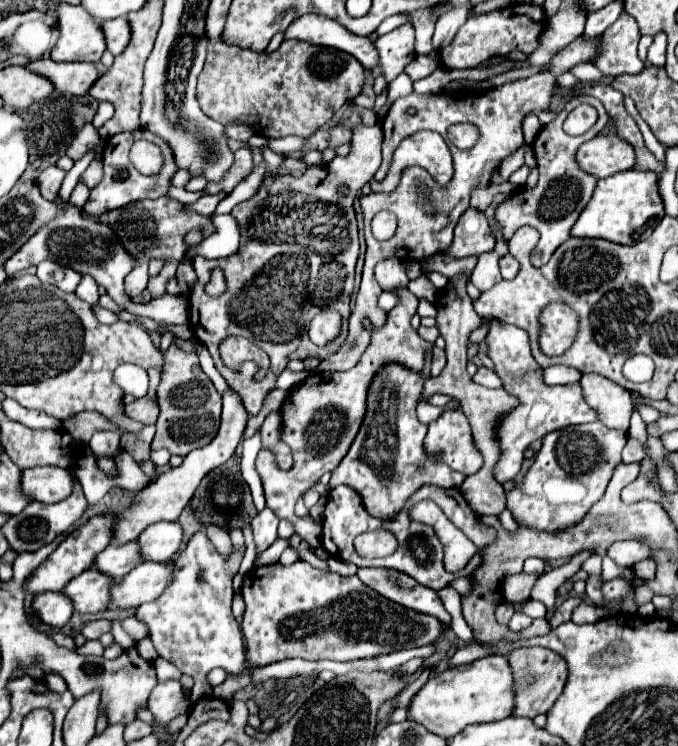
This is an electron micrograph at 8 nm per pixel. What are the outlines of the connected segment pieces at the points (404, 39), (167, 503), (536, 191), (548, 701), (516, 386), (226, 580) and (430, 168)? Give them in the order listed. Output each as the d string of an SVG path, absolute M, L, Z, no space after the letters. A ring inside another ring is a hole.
M408 23L378 37L374 41L374 45L378 49L380 61L372 69L372 75L374 77L382 75L386 81L392 81L396 75L400 75L404 71L404 67L408 65L408 61L412 61L412 57L416 57L414 29Z
M226 391L222 393L222 403L224 403L224 409L222 409L222 423L220 423L220 429L218 429L218 435L202 449L194 449L190 451L186 457L184 457L184 463L180 467L172 467L170 471L162 473L152 485L148 485L146 489L142 489L140 493L136 493L130 501L130 507L124 509L122 513L116 515L114 523L112 523L112 541L118 543L118 545L124 545L124 543L130 543L130 541L136 541L138 535L148 527L148 525L154 525L158 521L176 521L178 515L182 513L182 509L188 505L188 501L192 499L194 491L198 489L200 481L216 467L220 467L222 463L226 463L242 435L244 435L244 429L246 429L246 421L248 421L248 411L244 409L244 401L242 397L236 393L236 391Z
M578 97L574 101L569 101L564 109L548 123L544 125L532 147L534 147L534 157L538 161L538 183L532 189L520 187L520 191L514 191L508 199L504 199L502 203L498 203L496 207L496 223L498 223L498 231L502 233L502 237L508 241L518 227L530 225L540 233L540 241L536 245L536 249L532 251L532 265L534 267L542 267L548 263L548 259L552 257L552 253L568 239L568 233L572 229L572 225L576 223L576 217L580 215L580 209L584 209L584 205L590 201L592 197L592 189L596 187L596 177L588 177L588 173L580 173L580 169L576 169L576 149L594 137L594 127L590 131L586 131L584 135L572 137L566 135L562 129L562 122L566 116L576 108L576 105L588 103L598 111L598 121L594 127L604 127L604 123L608 123L608 115L604 113L604 107L600 105L600 101L596 101L594 97ZM548 143L548 147L546 147Z
M522 647L510 651L508 663L512 667L512 677L514 677L512 689L516 695L512 715L534 719L540 713L548 713L566 685L566 673L568 673L566 661L560 659L558 653L548 651L544 647Z
M494 319L490 323L490 331L484 343L488 347L486 353L494 363L494 373L502 379L502 387L520 401L512 411L500 415L498 425L496 425L500 459L494 465L494 477L498 483L506 483L514 479L516 473L520 471L520 465L524 459L522 453L532 441L542 439L550 431L596 421L596 413L592 413L592 409L584 405L584 397L580 397L580 383L572 383L572 385L546 385L544 383L544 377L542 377L544 371L538 367L538 363L534 361L530 353L528 333L524 329Z
M196 531L192 539L188 541L186 549L176 557L174 561L174 573L172 583L164 593L144 603L136 609L136 617L144 621L150 629L150 639L158 651L158 655L172 665L176 665L184 675L194 679L194 686L190 693L193 703L200 701L200 697L213 696L212 687L206 681L206 675L214 667L224 667L228 675L242 675L248 673L252 683L264 683L268 679L292 679L292 677L306 677L313 671L328 670L336 675L344 675L352 669L360 671L374 671L374 669L396 669L398 665L406 663L412 657L430 657L436 653L436 645L426 645L420 649L410 651L398 651L392 655L372 657L372 659L360 659L360 661L335 662L330 660L302 661L302 659L286 659L278 663L270 663L268 667L256 667L248 665L246 661L246 649L240 625L236 623L232 615L232 577L238 573L238 567L242 563L244 551L232 549L230 557L224 557L216 551L212 541L204 531Z
M418 131L398 145L388 177L384 181L376 181L376 185L370 185L372 191L394 189L400 181L402 169L408 165L424 167L436 181L440 181L440 185L452 177L452 153L444 137L436 131Z

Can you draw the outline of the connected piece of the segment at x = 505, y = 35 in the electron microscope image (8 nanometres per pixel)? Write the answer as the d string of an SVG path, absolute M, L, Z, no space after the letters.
M522 3L522 5L516 5L514 9L506 7L506 9L482 13L482 15L472 15L460 27L456 39L446 49L440 51L442 65L450 69L473 68L480 65L482 59L490 59L492 55L506 55L514 49L530 55L534 53L540 41L542 27L544 27L544 11L542 7L536 7L532 3Z

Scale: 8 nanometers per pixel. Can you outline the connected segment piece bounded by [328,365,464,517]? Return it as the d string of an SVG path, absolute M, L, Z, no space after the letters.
M388 365L382 369L368 391L368 411L364 417L364 425L356 435L346 457L332 471L328 487L334 489L338 485L348 485L356 489L366 509L374 517L388 517L402 509L404 501L416 493L422 485L438 485L438 487L460 487L464 481L462 473L448 469L444 463L436 463L424 451L424 437L428 425L420 423L416 417L416 405L422 393L422 385L426 379L420 373L412 373L398 365Z

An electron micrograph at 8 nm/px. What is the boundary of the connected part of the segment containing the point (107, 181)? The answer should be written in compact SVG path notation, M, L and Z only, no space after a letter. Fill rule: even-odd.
M138 129L138 131L132 131L132 133L118 133L118 135L112 135L110 139L106 139L106 149L104 149L104 155L102 155L102 161L104 161L104 177L102 181L90 191L90 199L84 203L84 213L86 215L92 215L92 217L100 217L102 213L106 211L112 211L112 209L120 209L128 203L134 203L134 201L140 201L140 199L158 199L162 195L166 195L168 187L170 187L170 179L172 175L176 173L176 165L172 161L172 153L168 149L168 145L164 145L164 141L160 141L160 137L148 133L146 129ZM136 139L148 139L156 145L160 145L162 149L162 157L164 157L164 165L162 165L162 171L158 175L152 175L152 177L146 177L146 175L140 175L130 159L128 159L128 151L132 147L132 141Z

